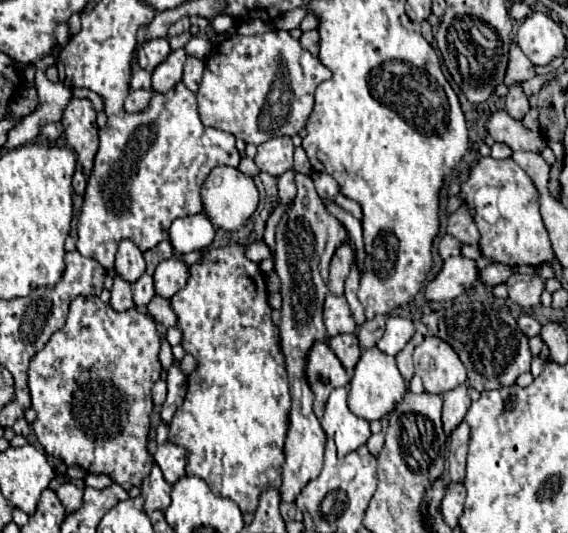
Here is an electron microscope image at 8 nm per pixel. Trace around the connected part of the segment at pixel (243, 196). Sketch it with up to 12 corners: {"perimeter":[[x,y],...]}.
{"perimeter":[[214,167],[202,185],[204,215],[240,229],[258,207],[252,177]]}

